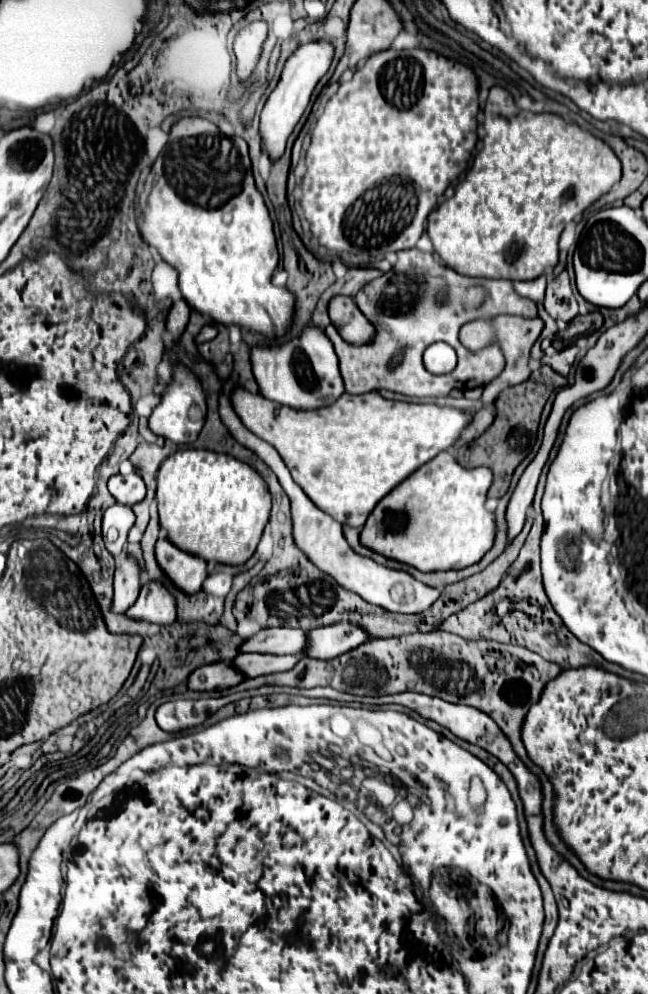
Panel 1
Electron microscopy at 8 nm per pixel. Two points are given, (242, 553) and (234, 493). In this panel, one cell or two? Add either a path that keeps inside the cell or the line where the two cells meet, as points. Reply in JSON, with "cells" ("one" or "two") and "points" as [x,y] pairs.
{"cells":"one","points":[[250,498]]}

